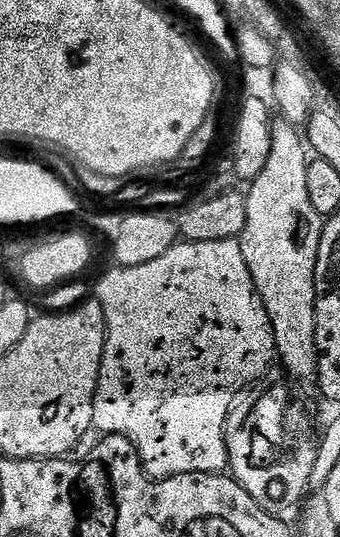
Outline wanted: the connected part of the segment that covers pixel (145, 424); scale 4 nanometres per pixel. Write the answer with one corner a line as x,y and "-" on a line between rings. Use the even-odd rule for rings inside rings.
234,238
229,240
209,240
208,242
176,241
174,246
165,252
165,256
157,256
157,260
149,260
149,264
136,266
116,265
99,282
97,300
105,312
107,339
105,352
101,360
101,372
97,392
93,400
92,427
100,435
120,434
128,438
137,448
139,459
143,462
143,470
153,479
172,478
182,474
221,474
228,469
227,460
227,417
233,408
236,398
244,390
254,387
255,382
277,358
273,324
269,320
269,312
265,312
265,304
259,298
257,288
253,284
253,276
249,272
249,264
245,264
245,256
241,256
241,248

